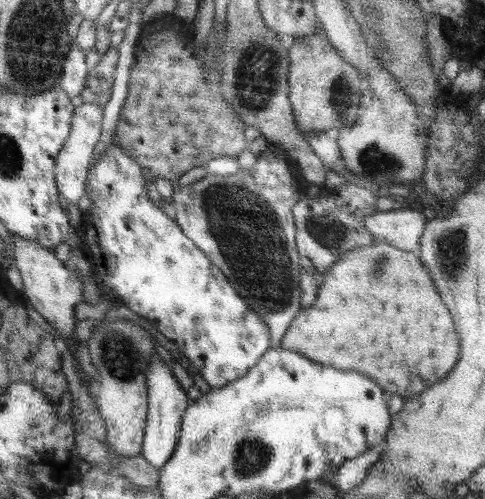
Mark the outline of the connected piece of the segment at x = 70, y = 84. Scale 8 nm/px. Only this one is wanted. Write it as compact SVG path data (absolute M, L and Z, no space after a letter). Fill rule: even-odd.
M71 43L69 53L65 55L66 61L59 77L59 85L71 99L81 95L81 91L85 89L85 77L89 71L85 56L85 52L76 43Z

